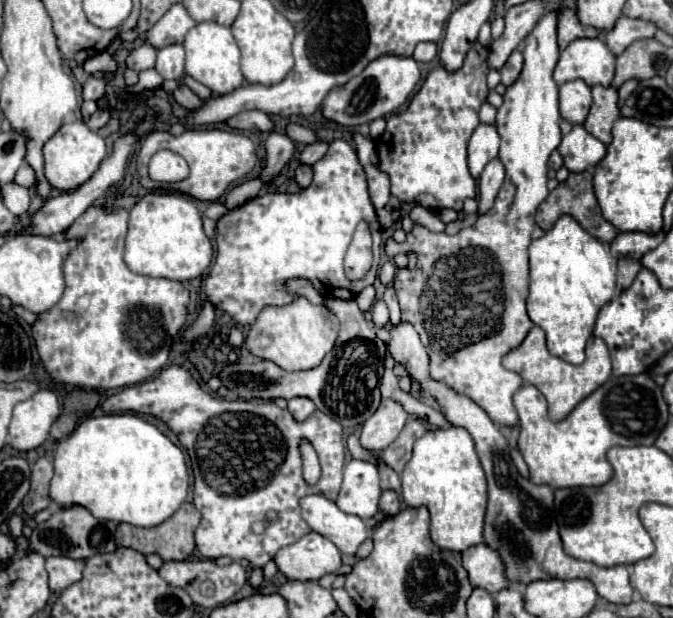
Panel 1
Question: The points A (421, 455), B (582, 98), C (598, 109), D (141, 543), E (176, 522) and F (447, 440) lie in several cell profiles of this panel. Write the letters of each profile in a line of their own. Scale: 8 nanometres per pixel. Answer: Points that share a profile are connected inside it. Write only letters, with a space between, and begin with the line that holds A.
A F
B
C
D E

